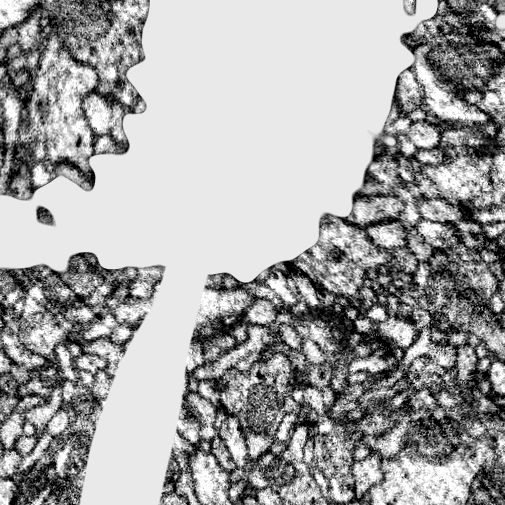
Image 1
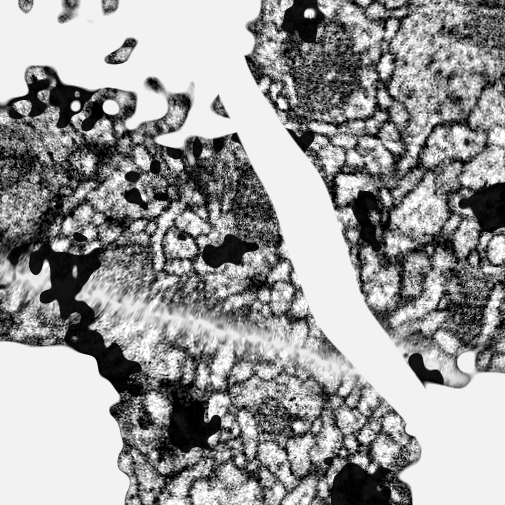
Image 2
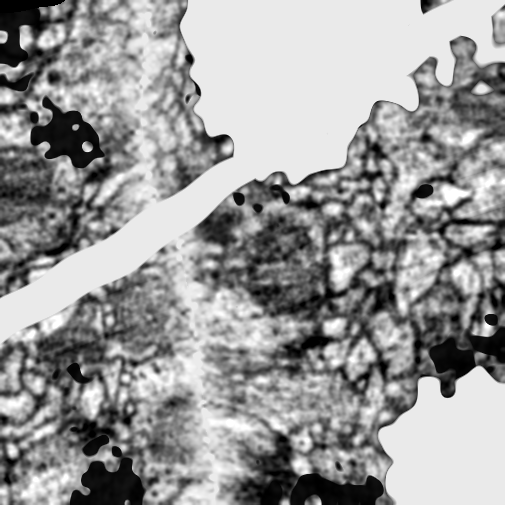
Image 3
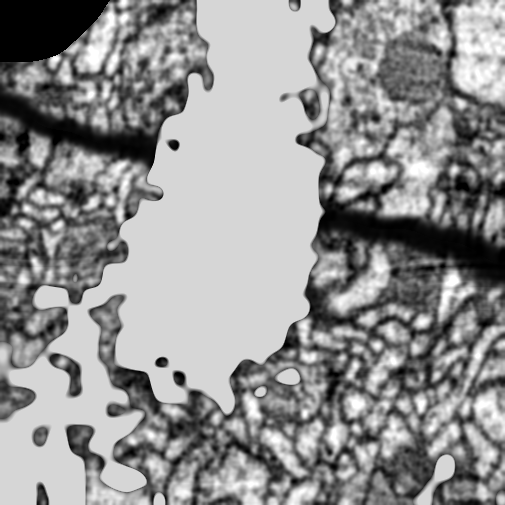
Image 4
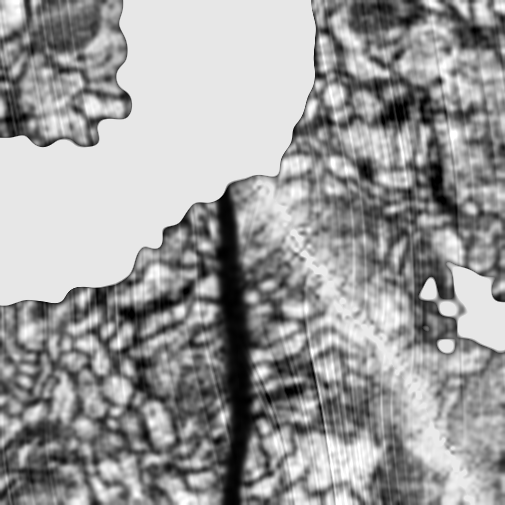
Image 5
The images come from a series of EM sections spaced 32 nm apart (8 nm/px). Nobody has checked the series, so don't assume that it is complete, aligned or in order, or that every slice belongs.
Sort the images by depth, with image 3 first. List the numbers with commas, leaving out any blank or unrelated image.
3, 2, 4, 5, 1

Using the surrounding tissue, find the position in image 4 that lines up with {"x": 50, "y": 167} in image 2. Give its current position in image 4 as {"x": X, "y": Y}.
{"x": 9, "y": 150}

